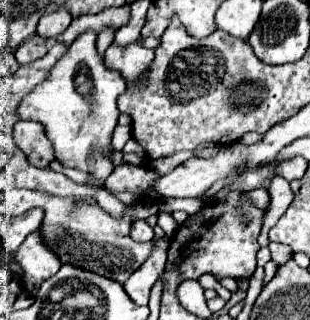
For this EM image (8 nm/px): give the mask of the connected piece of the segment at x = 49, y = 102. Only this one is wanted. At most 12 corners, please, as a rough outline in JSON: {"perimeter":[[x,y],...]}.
{"perimeter":[[96,33],[24,97],[56,159],[106,181],[124,79]]}

